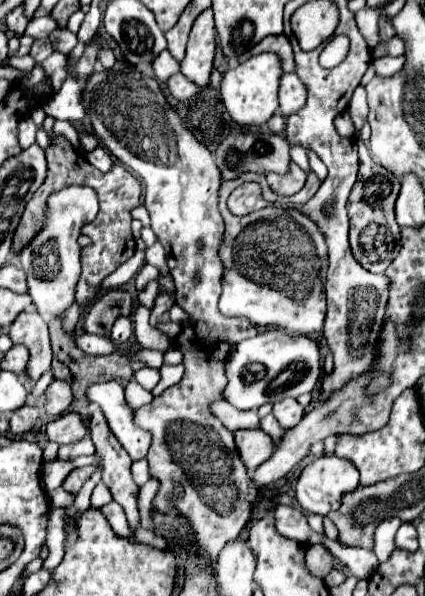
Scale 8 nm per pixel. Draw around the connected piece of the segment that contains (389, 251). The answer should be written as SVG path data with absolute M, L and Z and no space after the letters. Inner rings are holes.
M357 139L357 145L359 145L359 175L347 201L347 211L351 217L349 241L353 255L357 255L357 261L361 261L365 269L371 269L371 273L383 273L393 261L393 257L397 257L401 245L401 231L395 221L393 209L401 183L393 173L389 173L373 159L373 155L369 153L367 145L361 139Z

